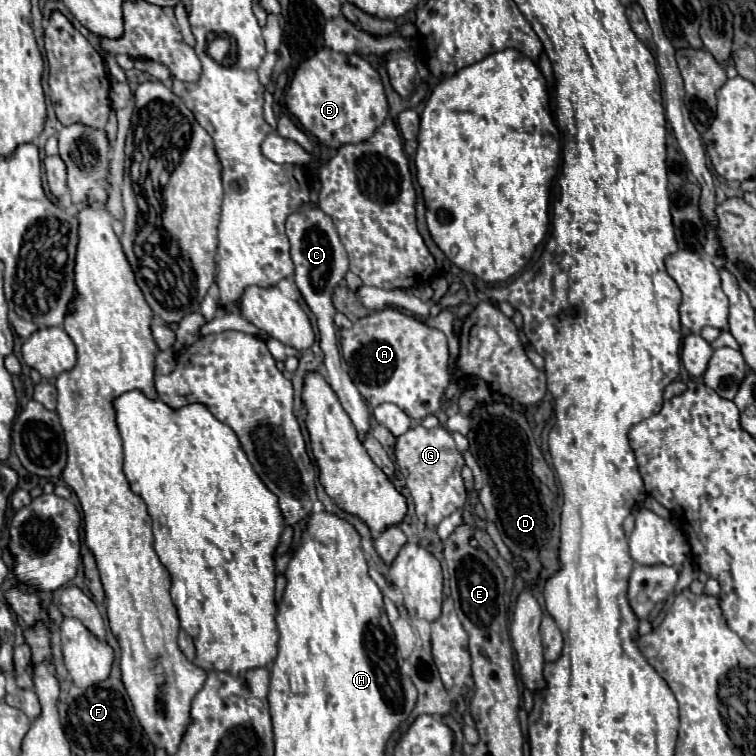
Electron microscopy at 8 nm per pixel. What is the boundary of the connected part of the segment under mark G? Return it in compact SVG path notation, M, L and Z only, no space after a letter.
M415 426L403 436L397 438L395 444L397 468L405 478L405 484L413 496L417 518L431 530L437 530L439 522L461 508L467 500L467 490L463 486L461 468L465 466L463 456L457 452L453 436L443 426L423 428Z

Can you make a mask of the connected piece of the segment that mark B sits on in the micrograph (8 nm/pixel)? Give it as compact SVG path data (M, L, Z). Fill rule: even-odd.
M327 46L305 58L295 68L291 84L285 92L285 104L289 114L297 118L303 130L307 130L315 138L319 138L321 144L331 148L361 144L369 140L389 114L381 76L367 62L367 58L359 54L333 52Z

